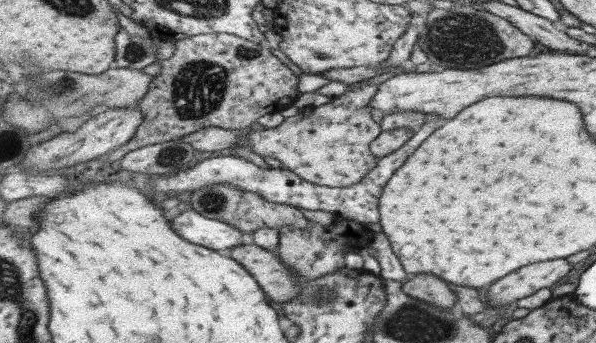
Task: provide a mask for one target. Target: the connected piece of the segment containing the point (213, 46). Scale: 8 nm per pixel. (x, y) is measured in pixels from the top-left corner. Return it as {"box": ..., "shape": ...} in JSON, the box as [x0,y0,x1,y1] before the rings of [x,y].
{"box":[101,34,299,163],"shape":[[[233,34],[195,35],[183,38],[175,43],[175,50],[170,53],[168,60],[161,61],[159,76],[153,80],[145,97],[139,101],[141,112],[145,114],[145,121],[137,129],[135,137],[125,145],[114,149],[101,161],[112,163],[120,160],[127,152],[137,150],[143,146],[165,143],[182,139],[183,136],[195,133],[203,128],[219,127],[231,130],[246,131],[257,126],[257,121],[268,114],[280,113],[288,105],[295,104],[299,97],[297,85],[299,77],[293,69],[289,69],[279,57],[264,43]]]}

